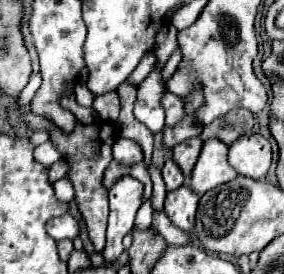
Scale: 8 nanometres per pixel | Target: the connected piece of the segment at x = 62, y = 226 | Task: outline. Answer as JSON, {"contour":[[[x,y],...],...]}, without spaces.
{"contour":[[[64,214],[60,218],[54,218],[46,224],[46,232],[54,238],[54,240],[74,240],[78,234],[80,234],[80,224],[74,216],[70,214]]]}

